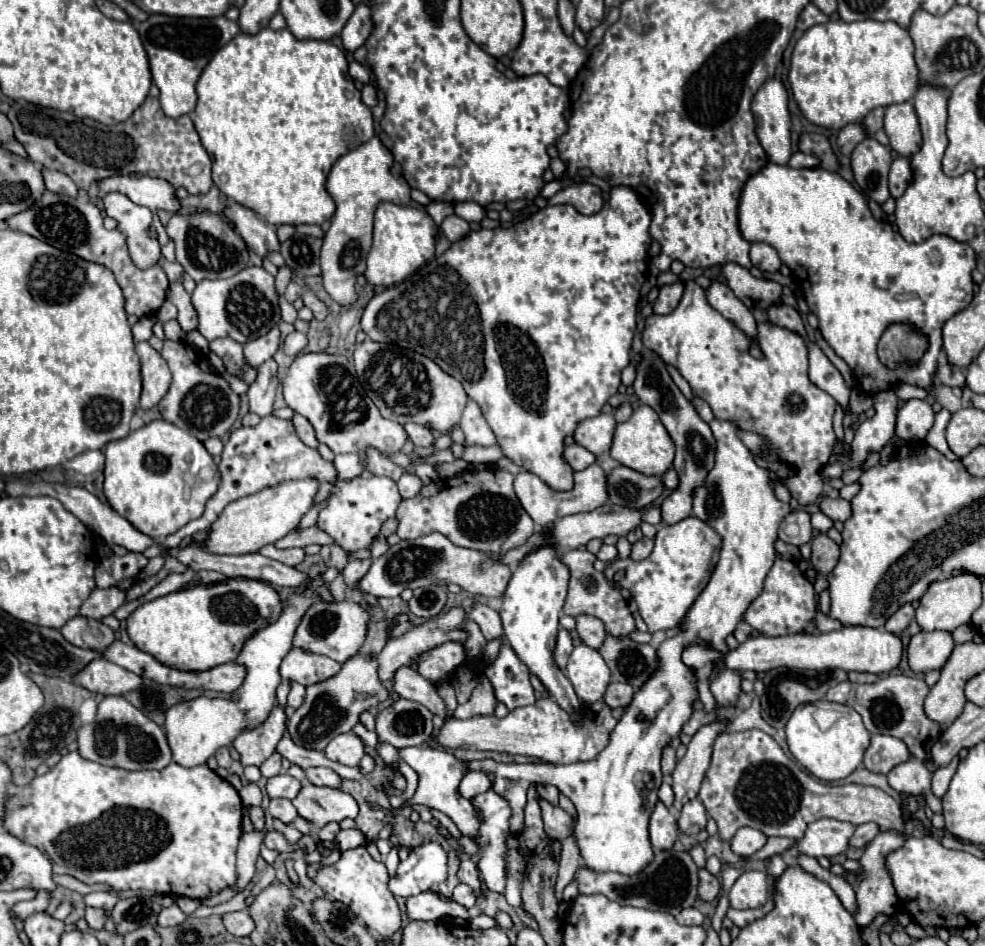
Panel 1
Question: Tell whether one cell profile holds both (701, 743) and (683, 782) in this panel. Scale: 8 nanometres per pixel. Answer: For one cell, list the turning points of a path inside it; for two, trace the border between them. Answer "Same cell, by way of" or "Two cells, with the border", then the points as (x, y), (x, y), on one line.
Same cell, by way of (690, 755)

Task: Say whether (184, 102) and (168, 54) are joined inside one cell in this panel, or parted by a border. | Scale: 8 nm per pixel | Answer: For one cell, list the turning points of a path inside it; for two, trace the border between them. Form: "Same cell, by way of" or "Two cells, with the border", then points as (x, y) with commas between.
Same cell, by way of (177, 68)

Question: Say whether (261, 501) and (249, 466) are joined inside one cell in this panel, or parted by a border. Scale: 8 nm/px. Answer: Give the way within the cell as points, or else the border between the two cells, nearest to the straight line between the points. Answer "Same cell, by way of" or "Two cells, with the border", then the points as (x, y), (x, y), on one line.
Two cells, with the border (212, 525), (220, 517), (224, 508), (234, 502), (234, 500), (250, 496), (250, 494), (255, 494), (270, 486), (277, 486), (283, 481), (311, 478)

